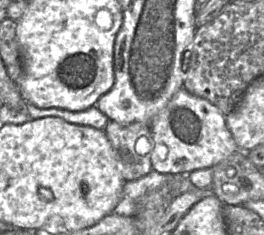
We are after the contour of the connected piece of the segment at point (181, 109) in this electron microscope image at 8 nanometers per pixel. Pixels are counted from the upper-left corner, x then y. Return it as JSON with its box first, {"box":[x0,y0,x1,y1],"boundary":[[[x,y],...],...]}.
{"box":[150,88,239,174],"boundary":[[[181,88],[150,122],[154,142],[153,169],[160,173],[190,174],[198,169],[212,168],[239,150],[225,117],[208,100]]]}

